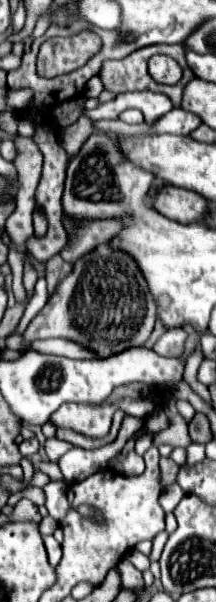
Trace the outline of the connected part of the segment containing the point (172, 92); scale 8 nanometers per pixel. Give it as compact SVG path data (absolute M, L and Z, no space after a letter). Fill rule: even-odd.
M158 44L158 46L140 48L140 50L132 52L132 54L128 54L126 58L122 58L122 60L106 60L106 62L102 64L102 70L100 70L98 76L102 78L104 90L110 90L110 92L114 92L114 94L124 94L124 92L132 92L132 90L152 90L152 92L162 92L162 94L166 94L166 96L172 100L174 106L180 106L180 104L182 104L182 92L184 92L186 84L194 78L194 72L188 68L186 58L184 58L184 50L182 50L180 44L174 44L174 46L170 46L170 44ZM154 54L172 56L172 58L180 64L180 68L184 70L184 76L182 76L182 80L180 80L178 84L166 86L166 84L158 84L156 80L152 80L152 76L148 74L148 60L150 60Z

